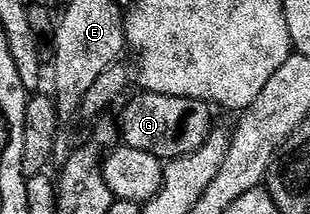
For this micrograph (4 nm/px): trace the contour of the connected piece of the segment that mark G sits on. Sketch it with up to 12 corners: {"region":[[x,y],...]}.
{"region":[[142,91],[121,142],[159,161],[210,135],[205,99]]}

